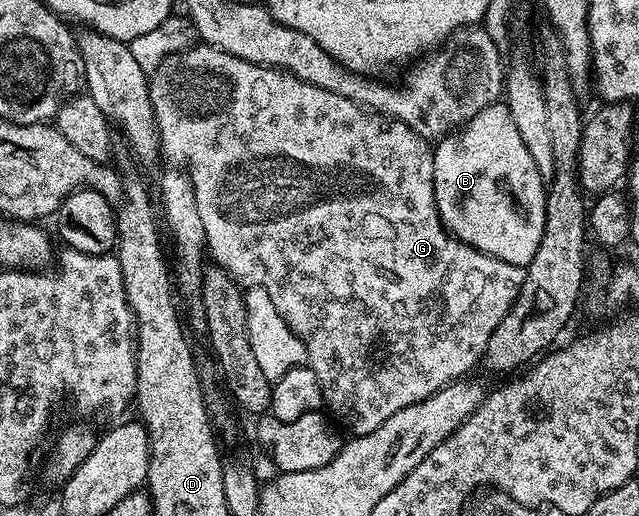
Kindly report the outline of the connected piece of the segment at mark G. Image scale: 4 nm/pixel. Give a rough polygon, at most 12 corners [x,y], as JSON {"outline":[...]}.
{"outline":[[203,44],[158,149],[353,435],[463,379],[524,267],[401,122]]}

